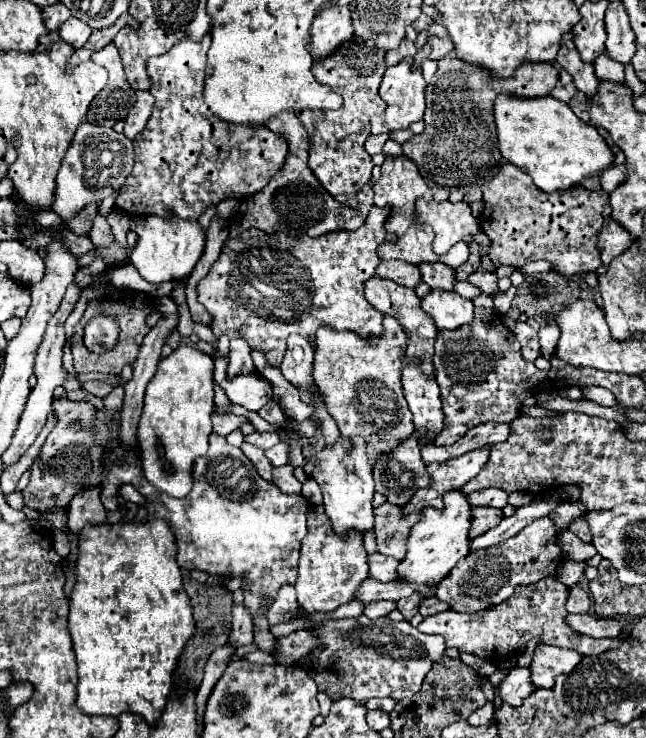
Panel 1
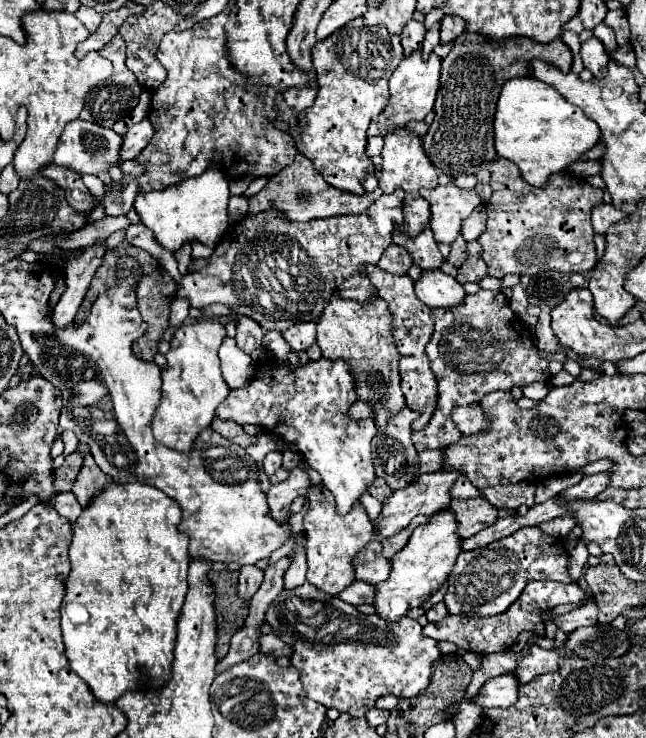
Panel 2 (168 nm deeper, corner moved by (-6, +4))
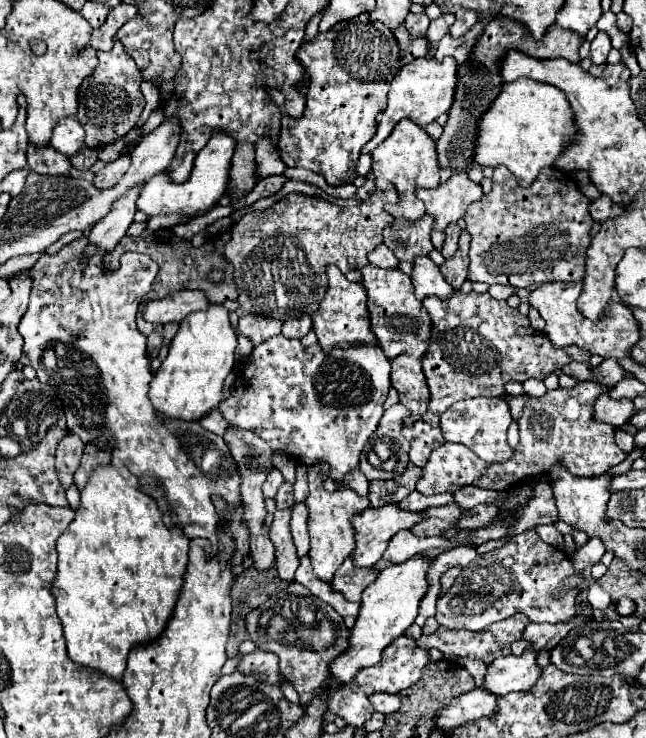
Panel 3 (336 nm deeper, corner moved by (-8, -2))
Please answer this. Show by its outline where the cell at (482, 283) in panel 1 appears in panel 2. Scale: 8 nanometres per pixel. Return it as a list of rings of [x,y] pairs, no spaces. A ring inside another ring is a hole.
[[[468,242],[468,260],[458,268],[456,280],[460,284],[466,282],[480,282],[484,276],[488,276],[488,266],[482,260],[482,246],[480,242]]]

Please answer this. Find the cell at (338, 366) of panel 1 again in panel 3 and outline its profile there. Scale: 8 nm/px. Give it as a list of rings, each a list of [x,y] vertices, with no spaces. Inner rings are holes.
[[[328,266],[326,274],[328,274],[326,296],[320,302],[318,310],[312,314],[314,332],[316,332],[316,338],[322,346],[322,350],[330,352],[334,346],[350,346],[356,340],[376,344],[376,338],[370,330],[370,318],[368,318],[364,288],[360,284],[346,280],[346,276],[338,270],[338,266]]]

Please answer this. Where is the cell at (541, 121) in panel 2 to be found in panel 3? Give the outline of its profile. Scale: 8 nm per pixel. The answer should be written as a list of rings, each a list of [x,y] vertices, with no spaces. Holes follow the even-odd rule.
[[[516,78],[514,82],[502,84],[502,90],[496,96],[496,100],[478,120],[478,138],[476,138],[472,156],[474,156],[474,162],[480,166],[492,166],[492,168],[500,166],[500,164],[506,166],[516,176],[518,184],[522,188],[526,188],[534,182],[540,168],[552,166],[556,162],[562,148],[570,142],[570,138],[574,134],[576,134],[576,128],[572,126],[572,110],[560,88],[530,80],[530,78]]]

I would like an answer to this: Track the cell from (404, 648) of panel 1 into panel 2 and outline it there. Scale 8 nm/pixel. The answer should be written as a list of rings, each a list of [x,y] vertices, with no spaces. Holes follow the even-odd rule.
[[[308,582],[294,590],[284,590],[274,604],[268,608],[268,624],[272,624],[274,634],[288,642],[294,652],[290,656],[292,666],[300,670],[300,680],[304,684],[306,696],[324,704],[326,708],[336,708],[350,716],[364,716],[380,696],[394,694],[398,698],[414,698],[424,692],[430,684],[432,664],[440,658],[438,642],[422,634],[422,626],[404,616],[398,622],[382,620],[378,614],[366,616],[356,610],[356,606],[338,600],[336,596],[324,596],[316,592]]]

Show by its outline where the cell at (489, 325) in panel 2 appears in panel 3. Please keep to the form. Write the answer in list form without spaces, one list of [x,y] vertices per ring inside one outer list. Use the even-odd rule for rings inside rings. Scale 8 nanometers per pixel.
[[[456,290],[446,300],[428,296],[422,300],[422,304],[432,318],[432,336],[422,358],[422,372],[428,382],[430,404],[412,426],[402,428],[402,436],[410,442],[408,458],[418,468],[428,462],[432,450],[444,444],[438,418],[450,404],[474,396],[504,396],[506,382],[524,382],[528,378],[544,380],[556,368],[562,368],[574,360],[588,362],[592,356],[578,346],[552,346],[544,332],[532,330],[528,316],[522,316],[506,302],[494,300],[488,292],[464,294]]]

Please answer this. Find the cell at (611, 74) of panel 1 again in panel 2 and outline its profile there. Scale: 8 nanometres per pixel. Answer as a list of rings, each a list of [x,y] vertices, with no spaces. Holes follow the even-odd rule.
[[[604,22],[602,24],[598,24],[596,28],[594,28],[594,36],[606,46],[606,52],[608,52],[608,56],[612,56],[614,52],[616,52],[616,48],[618,48],[618,44],[616,44],[616,38],[614,38],[614,32],[612,32],[612,28],[608,28]]]

